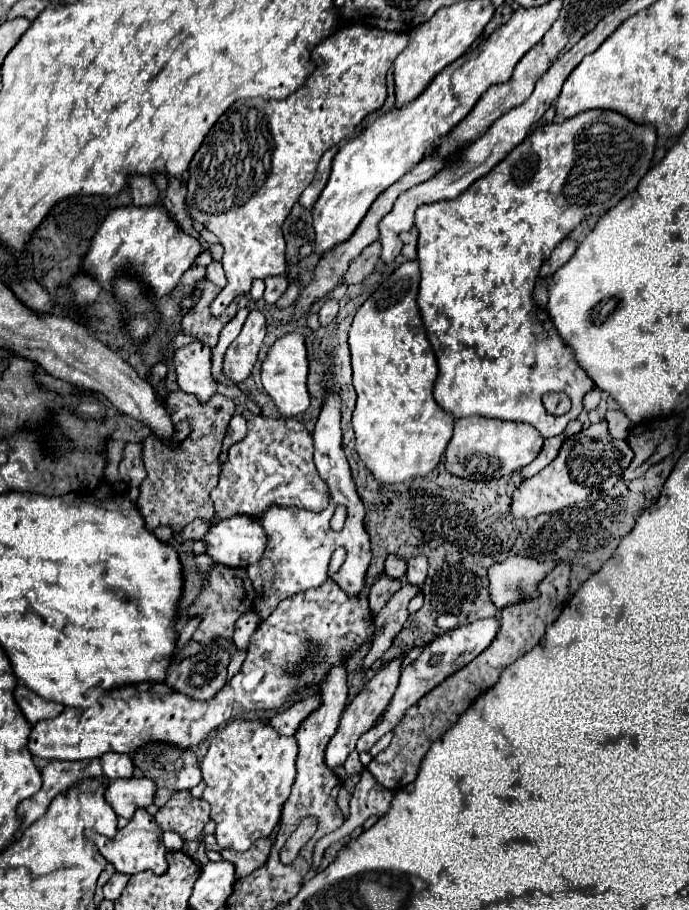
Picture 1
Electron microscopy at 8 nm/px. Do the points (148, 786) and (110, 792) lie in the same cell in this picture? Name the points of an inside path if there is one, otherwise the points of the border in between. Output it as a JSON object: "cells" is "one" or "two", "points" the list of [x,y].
{"cells":"one","points":[[129,788]]}

